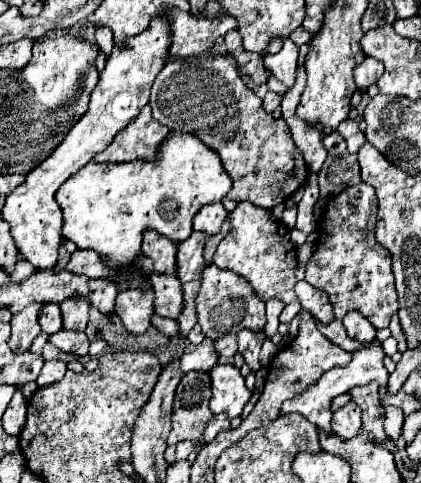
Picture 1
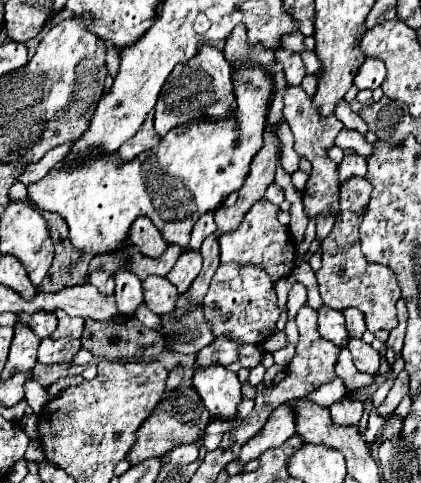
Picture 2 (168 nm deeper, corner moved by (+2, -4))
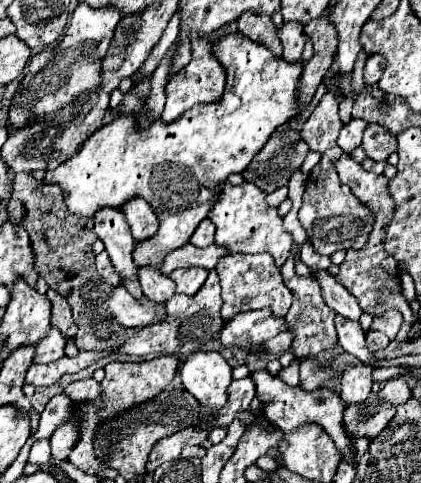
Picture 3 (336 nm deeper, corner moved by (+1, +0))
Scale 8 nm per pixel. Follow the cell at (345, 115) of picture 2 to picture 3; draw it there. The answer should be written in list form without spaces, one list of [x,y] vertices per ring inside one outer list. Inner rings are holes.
[[[369,123],[365,133],[363,133],[361,147],[369,159],[385,161],[397,149],[397,143],[395,143],[395,137],[389,135],[383,127]]]

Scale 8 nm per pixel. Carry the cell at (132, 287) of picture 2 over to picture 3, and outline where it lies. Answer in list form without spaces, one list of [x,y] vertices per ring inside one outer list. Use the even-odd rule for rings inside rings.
[[[105,209],[99,211],[95,217],[95,233],[105,243],[105,251],[109,253],[113,267],[121,281],[137,279],[137,263],[133,261],[135,239],[129,231],[123,211],[119,209]]]

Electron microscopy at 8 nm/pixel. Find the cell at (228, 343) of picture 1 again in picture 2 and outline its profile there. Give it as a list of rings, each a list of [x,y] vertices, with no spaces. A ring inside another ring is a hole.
[[[242,345],[242,347],[240,347],[240,365],[252,369],[252,367],[260,365],[264,353],[266,353],[266,351],[264,351],[262,345]]]

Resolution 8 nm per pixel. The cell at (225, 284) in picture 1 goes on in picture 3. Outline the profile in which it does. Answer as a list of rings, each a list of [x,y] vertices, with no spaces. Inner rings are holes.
[[[245,253],[225,255],[223,259],[219,259],[215,271],[221,279],[221,297],[223,297],[221,317],[223,317],[223,321],[231,321],[237,313],[263,309],[263,307],[269,307],[273,317],[285,317],[285,313],[289,311],[293,295],[285,287],[281,273],[275,267],[271,255],[265,255],[265,253],[259,253],[259,255],[245,255]]]

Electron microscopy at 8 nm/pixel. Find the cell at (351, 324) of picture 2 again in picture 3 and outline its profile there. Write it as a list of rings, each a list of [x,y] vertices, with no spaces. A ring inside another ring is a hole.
[[[313,269],[319,285],[321,285],[321,291],[323,291],[323,297],[325,297],[325,303],[339,315],[351,319],[351,321],[359,321],[361,317],[361,307],[357,303],[357,299],[343,287],[343,285],[337,285],[335,283],[335,277],[329,275],[327,271],[319,271],[319,269]]]

